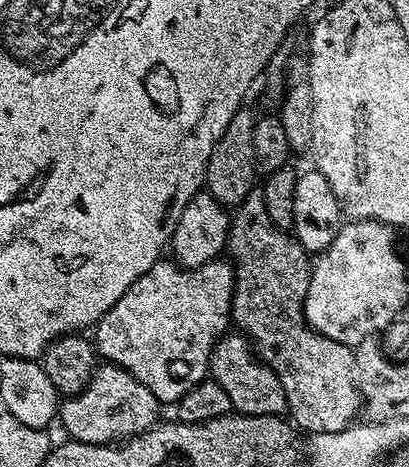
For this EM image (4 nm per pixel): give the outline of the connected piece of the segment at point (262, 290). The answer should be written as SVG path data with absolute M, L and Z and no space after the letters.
M255 188L245 199L241 201L240 206L232 211L231 221L229 223L229 241L227 243L228 253L233 253L231 265L233 267L233 313L231 315L231 322L234 327L244 337L248 338L252 349L255 351L256 357L260 358L265 365L271 367L275 372L275 376L279 376L279 380L283 384L283 392L287 396L287 404L289 409L287 411L288 417L295 423L298 431L304 432L306 435L312 436L315 434L326 434L327 432L343 432L343 428L354 425L356 414L360 415L363 410L363 399L359 389L358 379L355 377L357 372L357 355L354 347L344 346L335 340L331 340L327 336L323 336L319 331L313 330L309 327L308 322L305 321L305 297L309 291L309 281L313 275L313 266L309 258L311 258L310 251L304 250L297 239L293 237L292 233L281 230L271 220L271 216L267 216L267 204L263 200L263 192L260 188Z

